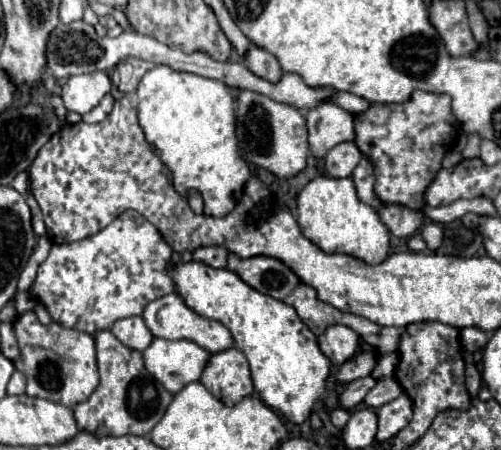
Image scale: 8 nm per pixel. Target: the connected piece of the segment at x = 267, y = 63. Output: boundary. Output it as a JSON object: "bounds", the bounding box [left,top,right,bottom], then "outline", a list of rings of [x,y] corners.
{"bounds":[244,47,282,81],"outline":[[[252,47],[248,51],[244,63],[254,75],[266,77],[266,81],[278,81],[278,77],[282,77],[282,69],[278,65],[278,59],[260,47]]]}

